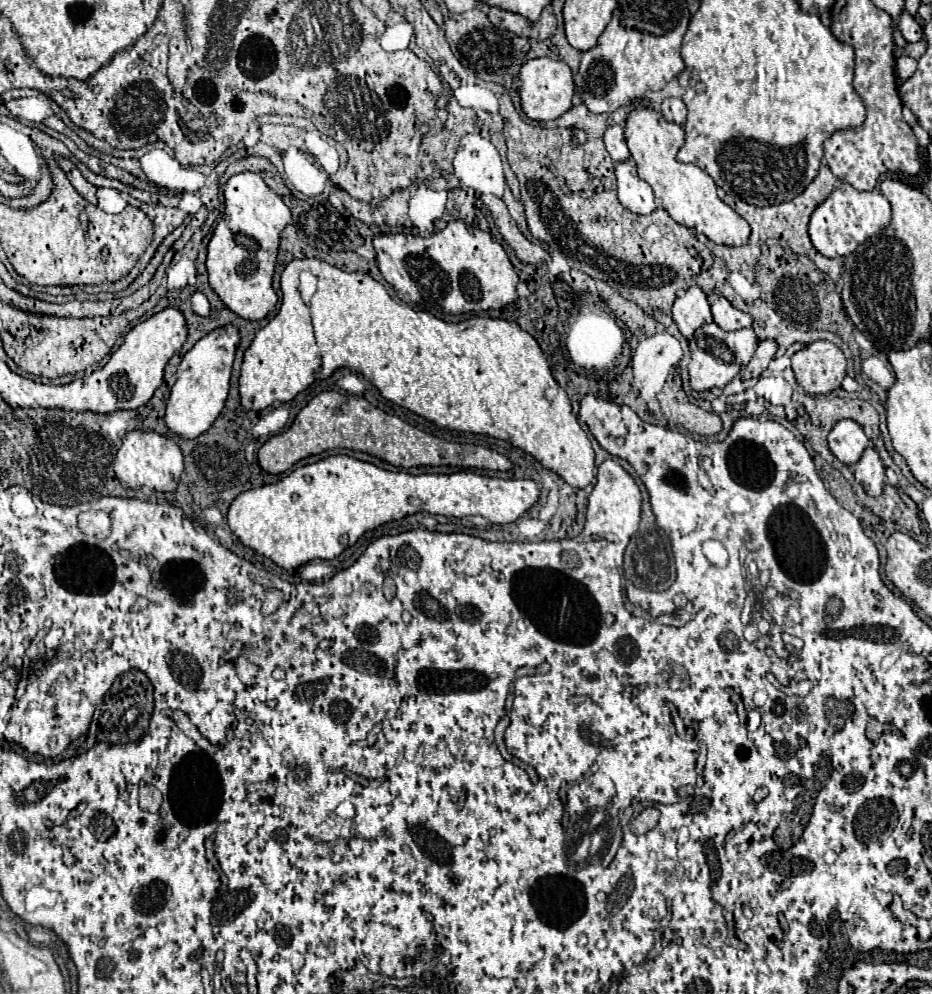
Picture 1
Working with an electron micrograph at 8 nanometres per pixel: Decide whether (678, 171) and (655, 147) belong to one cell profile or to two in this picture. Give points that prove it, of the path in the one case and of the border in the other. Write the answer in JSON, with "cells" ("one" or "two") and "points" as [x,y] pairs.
{"cells":"one","points":[[661,165]]}

